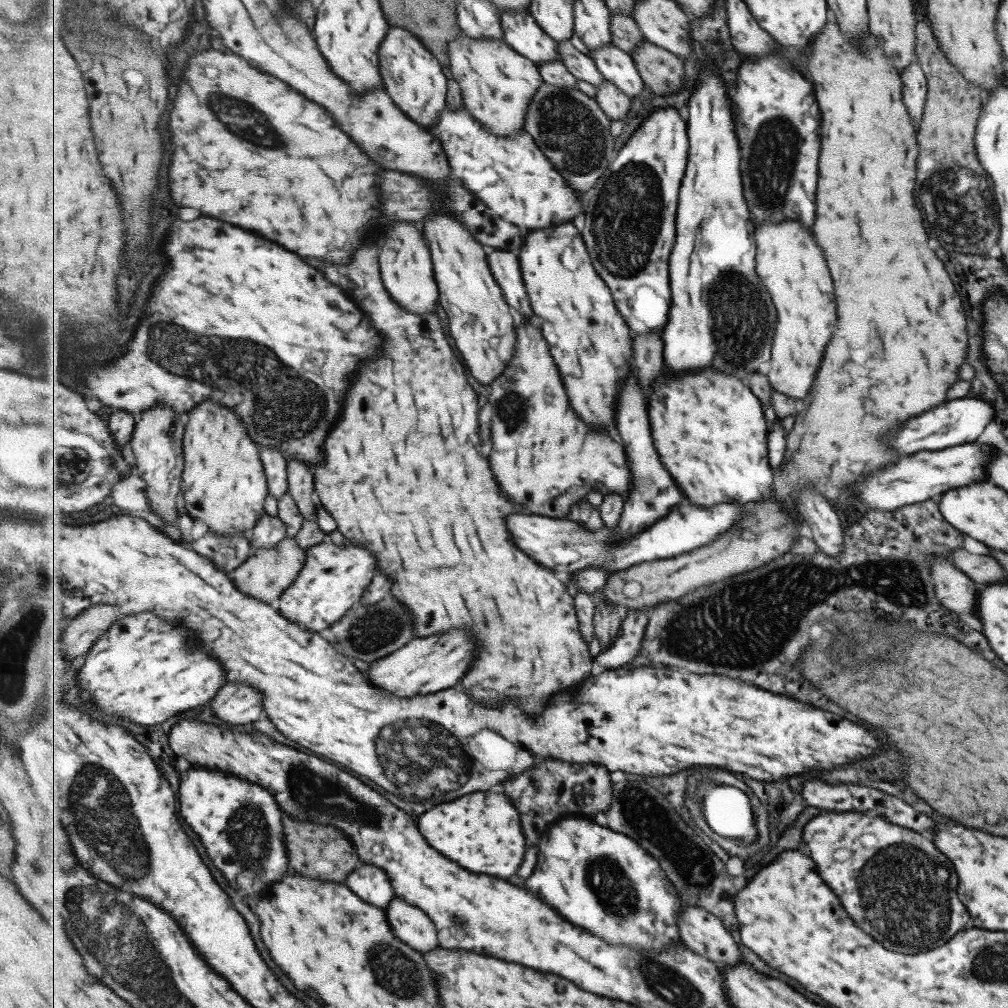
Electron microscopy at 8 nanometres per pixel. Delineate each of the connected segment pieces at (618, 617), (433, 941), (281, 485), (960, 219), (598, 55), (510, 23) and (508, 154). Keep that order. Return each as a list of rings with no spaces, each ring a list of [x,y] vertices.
[[[601,588],[592,596],[595,611],[593,617],[594,632],[599,636],[601,648],[607,650],[615,644],[621,634],[621,626],[624,622],[624,612],[615,603],[611,603],[605,595],[605,589]]]
[[[395,897],[385,911],[394,933],[403,942],[411,944],[415,950],[431,952],[435,950],[435,946],[439,946],[437,932],[435,932],[437,928],[433,920],[427,918],[422,908]]]
[[[261,446],[261,459],[265,464],[269,494],[275,500],[281,499],[288,490],[288,460],[283,451],[277,447]]]
[[[919,18],[915,26],[915,57],[926,80],[925,104],[921,121],[916,128],[916,142],[919,144],[917,154],[917,184],[915,184],[915,204],[921,210],[923,228],[929,238],[937,238],[937,244],[954,254],[986,255],[998,240],[998,215],[994,198],[991,196],[991,179],[981,168],[976,157],[973,137],[975,123],[981,111],[984,90],[963,77],[955,66],[947,61],[939,43],[927,24]]]
[[[613,42],[590,50],[590,53],[607,81],[615,83],[631,98],[644,95],[646,85],[631,53],[620,49]]]
[[[530,9],[502,12],[504,40],[537,66],[561,58],[559,42],[549,36]]]
[[[447,106],[441,111],[439,123],[430,130],[442,140],[453,175],[463,180],[465,188],[498,216],[525,232],[572,222],[581,212],[578,193],[569,187],[556,164],[525,129],[507,136],[493,134],[466,106],[457,110]]]

